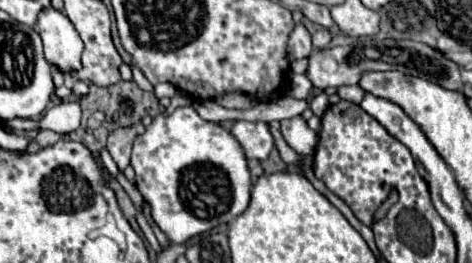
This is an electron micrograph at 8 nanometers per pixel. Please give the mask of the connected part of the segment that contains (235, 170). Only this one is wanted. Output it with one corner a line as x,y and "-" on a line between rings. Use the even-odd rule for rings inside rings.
179,107
171,115
159,113
143,135
135,139
131,153
131,167
135,169
135,185
151,207
151,217
171,243
185,243
217,225
231,223
249,205
251,177
243,147
235,137
221,127
201,119
191,107

